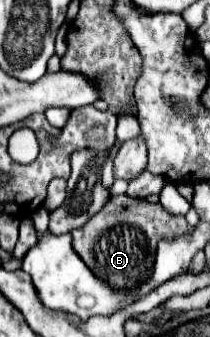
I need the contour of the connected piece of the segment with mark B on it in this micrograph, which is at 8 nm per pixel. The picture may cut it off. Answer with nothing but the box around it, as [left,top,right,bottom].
[73,195,191,289]

